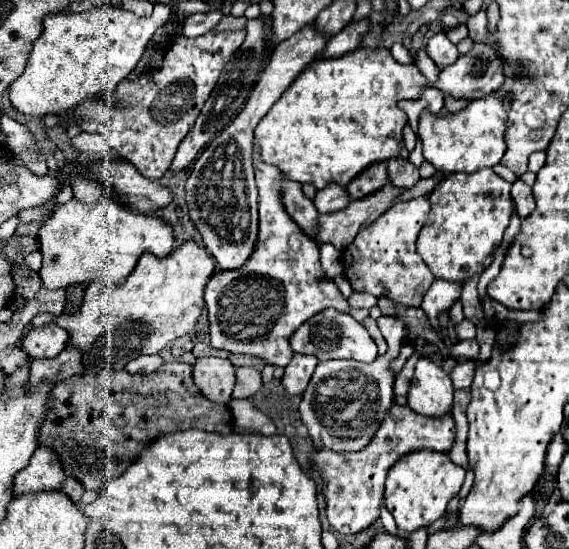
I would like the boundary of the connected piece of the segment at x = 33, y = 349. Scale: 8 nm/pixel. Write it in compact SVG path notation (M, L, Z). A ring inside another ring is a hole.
M47 324L41 328L29 330L21 342L21 348L33 360L35 358L55 358L65 348L67 340L69 340L67 330L59 328L57 324Z

